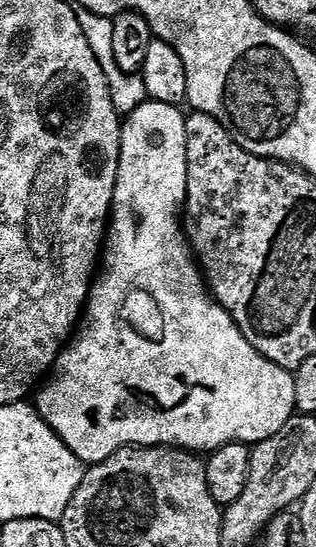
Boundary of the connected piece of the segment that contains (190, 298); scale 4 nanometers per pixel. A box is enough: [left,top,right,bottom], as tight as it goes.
[36,100,296,466]

